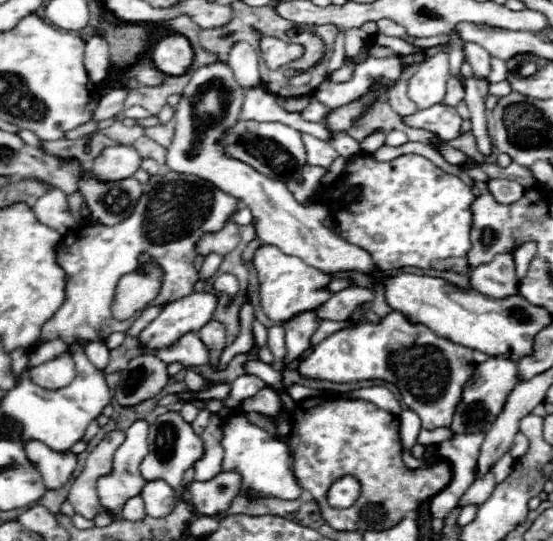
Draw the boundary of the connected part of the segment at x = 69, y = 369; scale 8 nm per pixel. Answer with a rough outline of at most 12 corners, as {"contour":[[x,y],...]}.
{"contour":[[71,355],[29,369],[43,389],[61,389],[75,377]]}

